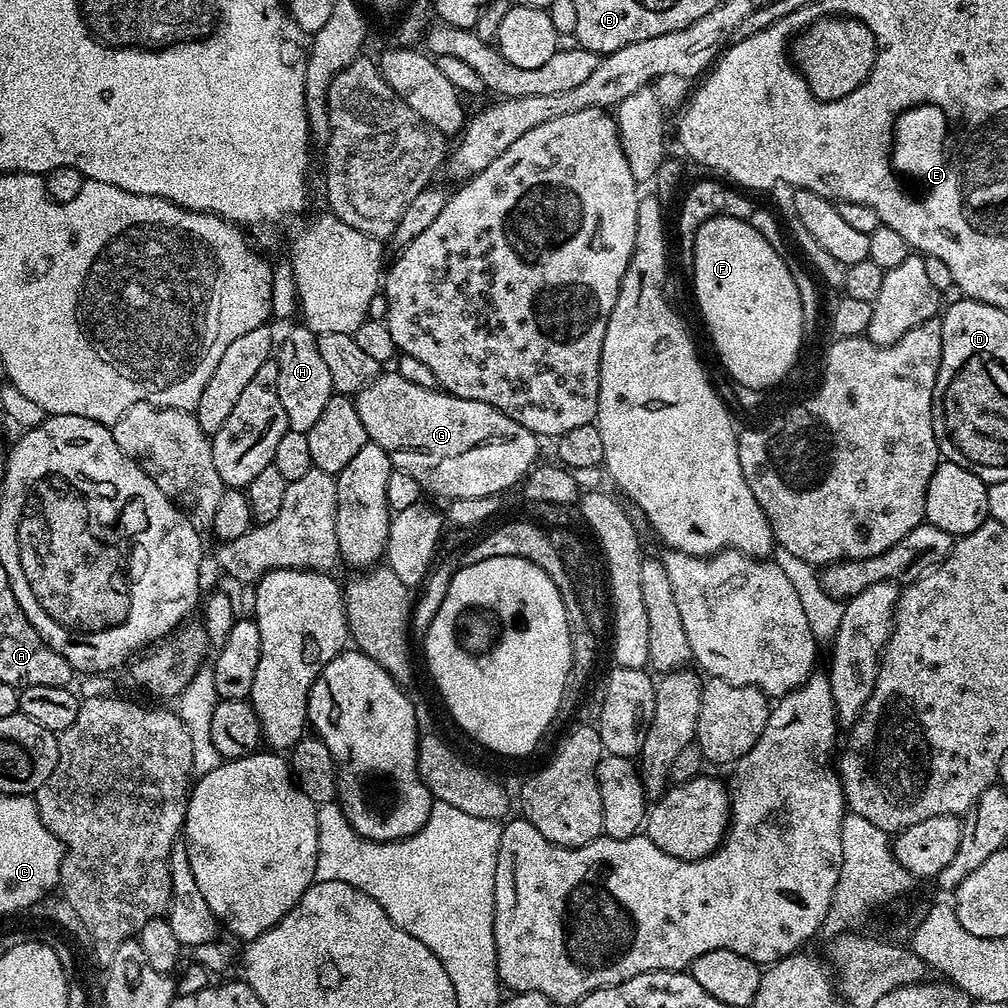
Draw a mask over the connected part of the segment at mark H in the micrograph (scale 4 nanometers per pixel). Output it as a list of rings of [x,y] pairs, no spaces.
[[[308,327],[292,328],[285,334],[281,344],[279,341],[274,356],[278,366],[278,398],[282,398],[282,410],[286,410],[288,427],[294,432],[308,433],[310,426],[318,422],[326,402],[330,402],[334,395],[330,370],[326,367],[322,354],[318,354],[316,337]]]

